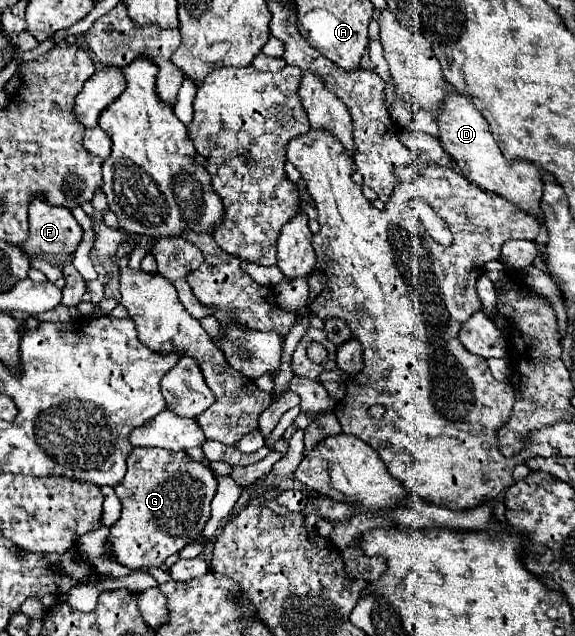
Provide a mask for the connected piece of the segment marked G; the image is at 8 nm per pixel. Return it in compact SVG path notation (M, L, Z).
M133 449L127 457L127 473L119 485L115 485L115 493L121 499L121 517L109 529L107 541L115 561L131 571L135 569L151 569L165 563L165 559L173 553L179 553L187 543L201 535L205 523L211 517L211 501L217 491L217 479L209 465L203 461L191 459L185 451L167 451L167 449Z

